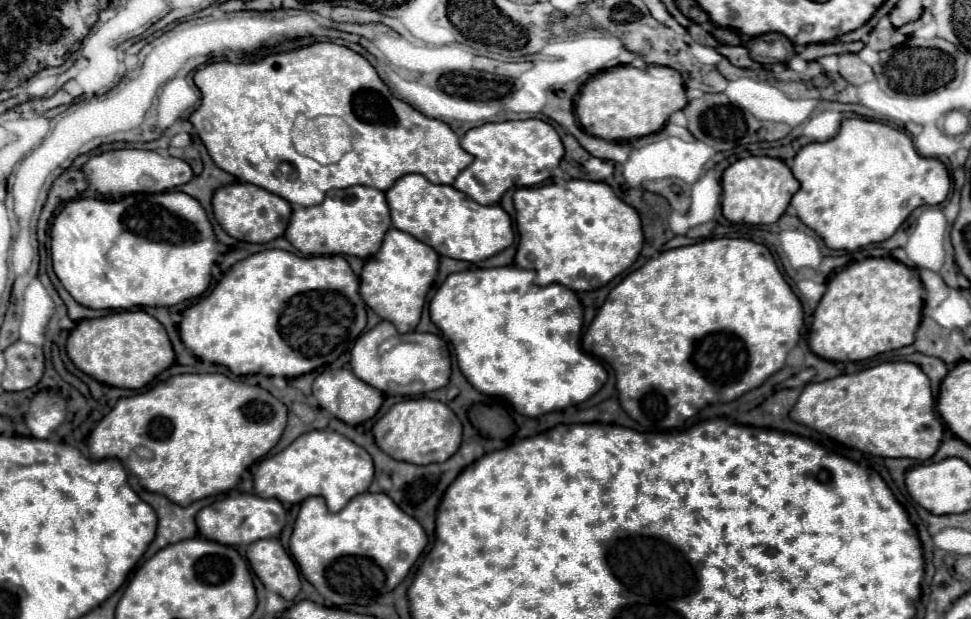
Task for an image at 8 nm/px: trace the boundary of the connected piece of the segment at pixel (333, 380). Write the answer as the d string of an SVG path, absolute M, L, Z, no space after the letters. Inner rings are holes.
M335 369L335 371L323 371L315 381L313 381L313 395L317 397L319 405L327 409L333 417L345 421L347 425L361 425L377 415L383 403L383 393L377 391L375 387L359 381L351 371L347 369Z

